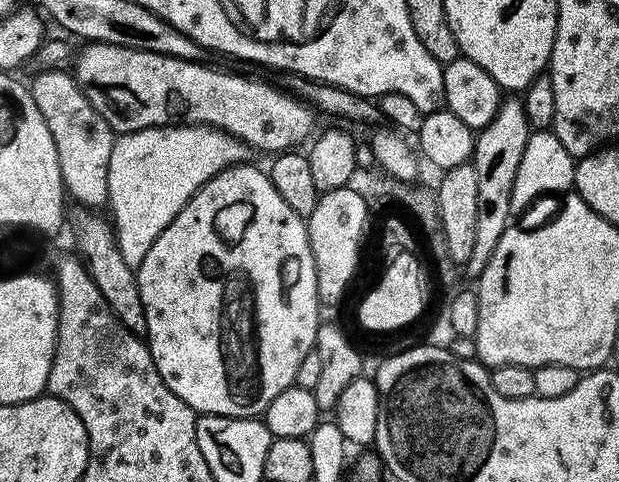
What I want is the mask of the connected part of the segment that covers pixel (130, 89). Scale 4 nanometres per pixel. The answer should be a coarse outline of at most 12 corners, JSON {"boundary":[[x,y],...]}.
{"boundary":[[85,44],[74,76],[117,135],[207,125],[267,155],[313,110],[200,61]]}

